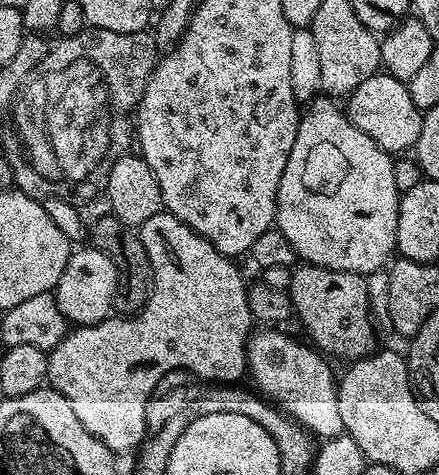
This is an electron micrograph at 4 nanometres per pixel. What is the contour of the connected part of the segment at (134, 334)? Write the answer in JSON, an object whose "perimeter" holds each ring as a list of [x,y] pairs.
{"perimeter":[[[161,211],[158,215],[146,219],[146,223],[142,223],[138,227],[138,234],[141,243],[145,245],[146,253],[149,255],[150,267],[152,268],[151,293],[144,308],[135,316],[113,315],[96,325],[73,328],[65,333],[64,338],[47,354],[47,384],[51,388],[58,390],[67,399],[70,407],[74,407],[74,415],[78,415],[78,419],[82,419],[82,427],[86,427],[86,431],[90,431],[90,435],[97,437],[104,446],[112,450],[113,454],[135,450],[140,442],[144,440],[147,427],[147,403],[161,388],[162,383],[160,383],[160,380],[167,373],[172,373],[175,369],[189,369],[193,373],[191,375],[193,378],[204,383],[239,382],[241,380],[239,377],[245,376],[248,367],[248,339],[254,329],[254,322],[248,306],[248,285],[242,279],[242,275],[239,274],[239,267],[233,258],[227,257],[222,251],[215,249],[209,241],[202,239],[202,235],[198,235],[190,227],[186,227],[186,223],[182,223],[182,219],[178,219],[173,213],[167,211]]]}

